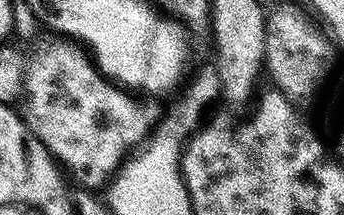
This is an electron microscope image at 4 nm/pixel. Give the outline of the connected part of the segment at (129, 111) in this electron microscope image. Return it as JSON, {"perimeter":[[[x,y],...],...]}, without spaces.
{"perimeter":[[[64,37],[47,38],[49,39],[40,38],[34,44],[35,52],[28,54],[25,59],[27,72],[23,94],[25,104],[27,103],[25,115],[29,120],[30,130],[68,172],[71,170],[87,186],[84,188],[106,188],[128,156],[148,142],[157,123],[157,114],[149,104],[134,99],[136,96],[130,90],[105,79],[92,56],[78,42]]]}

